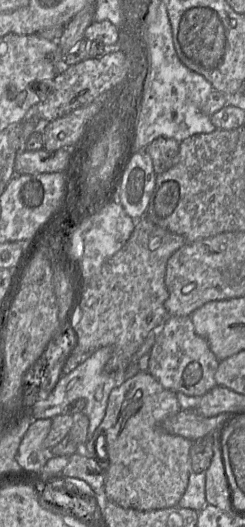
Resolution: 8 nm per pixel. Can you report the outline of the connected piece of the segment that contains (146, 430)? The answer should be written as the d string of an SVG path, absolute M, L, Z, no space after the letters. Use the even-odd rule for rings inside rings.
M140 371L111 391L101 424L81 450L88 457L95 459L103 470L104 490L109 501L137 511L177 506L193 473L189 454L191 441L166 433L162 429L162 422L180 410L176 393L164 388L149 372Z

